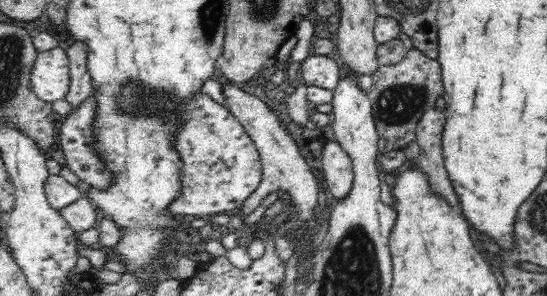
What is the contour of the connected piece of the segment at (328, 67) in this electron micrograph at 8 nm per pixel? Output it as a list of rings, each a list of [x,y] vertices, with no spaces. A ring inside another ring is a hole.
[[[309,55],[300,63],[300,71],[306,86],[335,90],[341,79],[339,65],[325,55]]]

